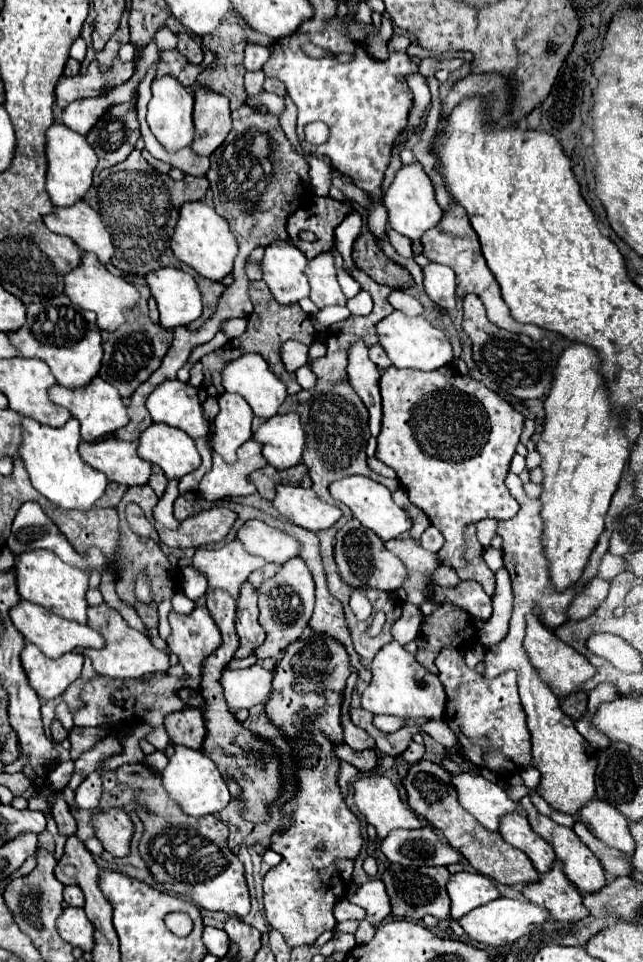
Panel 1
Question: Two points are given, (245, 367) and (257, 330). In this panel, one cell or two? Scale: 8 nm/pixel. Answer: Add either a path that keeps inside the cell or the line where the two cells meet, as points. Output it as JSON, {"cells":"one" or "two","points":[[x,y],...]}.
{"cells":"two","points":[[226,392],[222,382],[223,369],[228,367],[231,361],[240,359],[243,355],[257,352],[269,364],[271,371],[287,386],[288,394]]}

